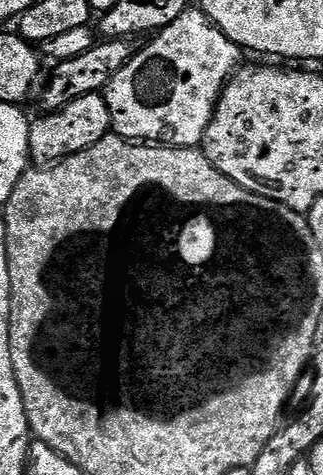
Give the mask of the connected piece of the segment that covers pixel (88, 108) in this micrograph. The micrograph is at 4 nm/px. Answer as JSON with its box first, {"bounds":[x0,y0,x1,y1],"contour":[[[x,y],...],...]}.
{"bounds":[29,93,112,167],"contour":[[[101,93],[83,95],[67,103],[67,107],[56,109],[53,113],[45,113],[38,121],[34,120],[30,124],[29,160],[37,167],[56,165],[58,161],[67,159],[99,143],[99,139],[110,136],[112,128],[111,111],[107,107],[104,96]]]}

